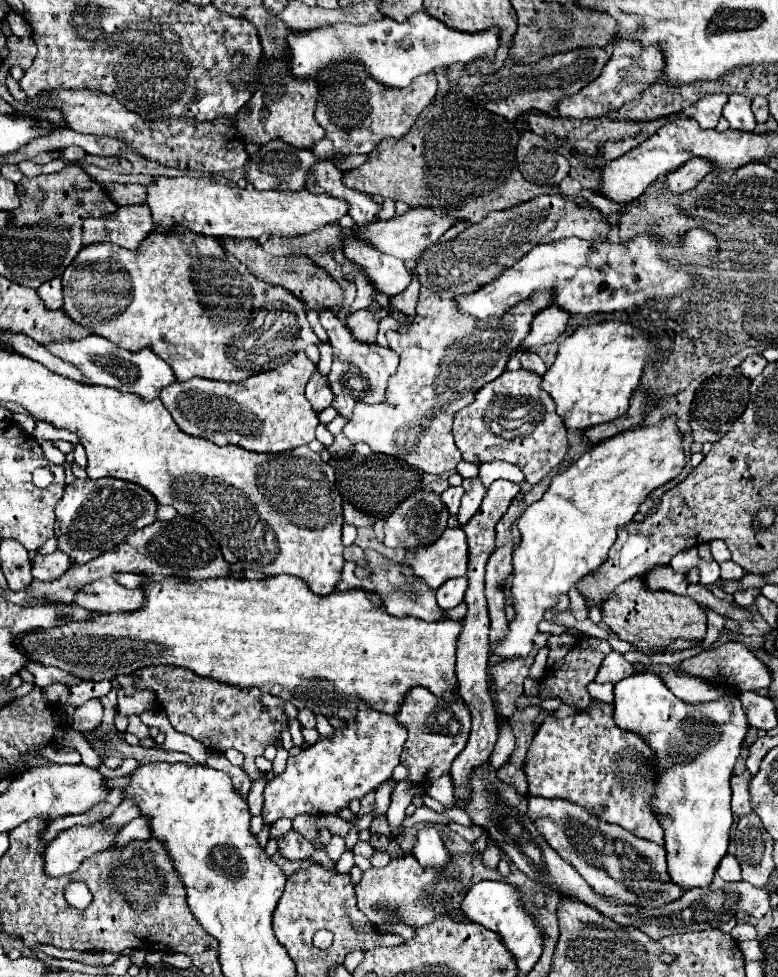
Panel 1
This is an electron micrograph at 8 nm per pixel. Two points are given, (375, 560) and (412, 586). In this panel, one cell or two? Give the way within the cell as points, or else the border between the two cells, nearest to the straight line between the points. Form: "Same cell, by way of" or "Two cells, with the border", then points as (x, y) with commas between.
Same cell, by way of (394, 571), (411, 586)

